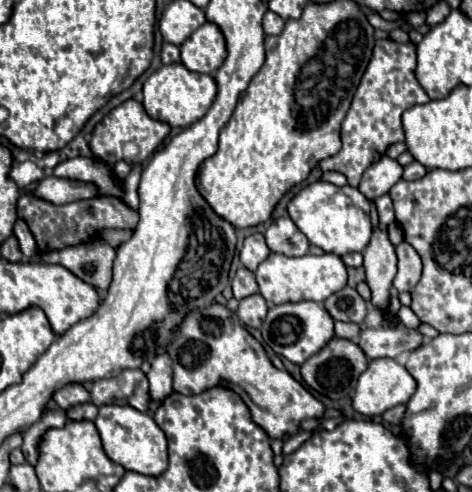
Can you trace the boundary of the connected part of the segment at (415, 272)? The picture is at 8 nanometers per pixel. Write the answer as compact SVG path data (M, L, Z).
M400 242L396 246L396 254L398 254L398 274L394 278L394 286L398 292L412 290L420 280L422 260L408 242Z

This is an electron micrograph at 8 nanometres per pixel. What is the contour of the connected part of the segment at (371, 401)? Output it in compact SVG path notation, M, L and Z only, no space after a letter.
M392 358L372 360L358 378L352 408L364 416L380 416L384 410L406 404L416 390L416 380Z

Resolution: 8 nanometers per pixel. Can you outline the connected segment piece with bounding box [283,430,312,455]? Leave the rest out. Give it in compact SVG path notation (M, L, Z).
M300 431L294 436L291 436L283 445L283 454L288 455L296 451L310 436L312 431Z

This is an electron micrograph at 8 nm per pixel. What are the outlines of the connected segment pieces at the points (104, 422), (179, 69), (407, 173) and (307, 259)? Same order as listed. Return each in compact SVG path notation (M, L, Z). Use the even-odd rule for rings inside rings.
M104 404L100 406L94 424L100 432L106 456L116 464L124 466L126 470L146 474L146 476L160 476L168 468L166 436L148 412L140 412L128 404L126 406Z
M174 62L174 64L166 64L162 68L158 68L146 82L144 82L144 108L146 112L156 118L162 120L174 128L186 128L188 124L200 120L200 116L204 116L204 112L208 112L208 108L212 106L214 98L216 98L216 80L208 74L198 74L198 72L190 72L182 62Z
M412 162L412 164L408 164L408 166L404 166L404 174L402 174L402 178L404 180L418 180L420 176L424 176L426 174L426 168L420 164L420 162Z
M270 254L254 272L260 294L266 298L270 306L284 304L284 302L300 302L300 300L312 300L312 302L324 302L334 292L342 290L348 282L348 272L340 256L336 254L304 254L288 258L284 254Z

